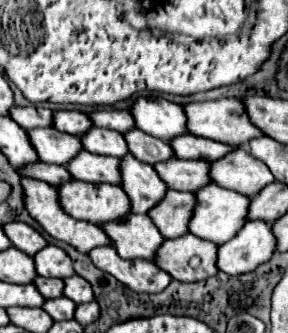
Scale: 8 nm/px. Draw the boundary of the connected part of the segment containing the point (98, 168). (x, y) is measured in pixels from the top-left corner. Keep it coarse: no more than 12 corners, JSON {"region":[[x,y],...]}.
{"region":[[80,152],[68,164],[76,180],[120,184],[120,158]]}

